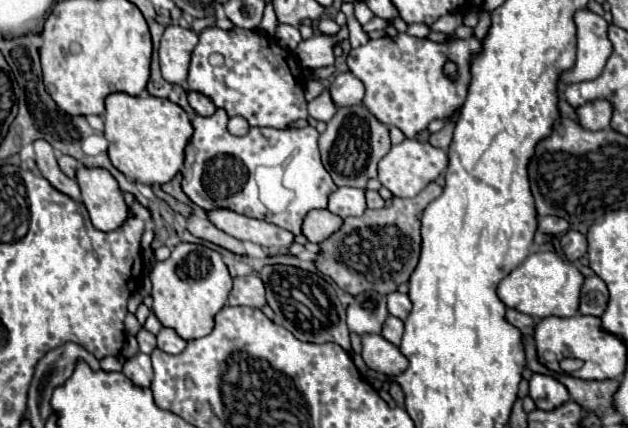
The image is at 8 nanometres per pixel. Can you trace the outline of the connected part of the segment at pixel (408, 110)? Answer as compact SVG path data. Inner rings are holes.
M408 33L384 35L370 39L366 45L352 49L346 57L348 69L364 83L364 105L384 125L398 127L408 139L416 137L434 119L450 119L462 107L468 93L468 63L480 51L480 39L458 39L448 35L444 43L418 39ZM446 63L454 63L458 77L450 79L444 71Z

